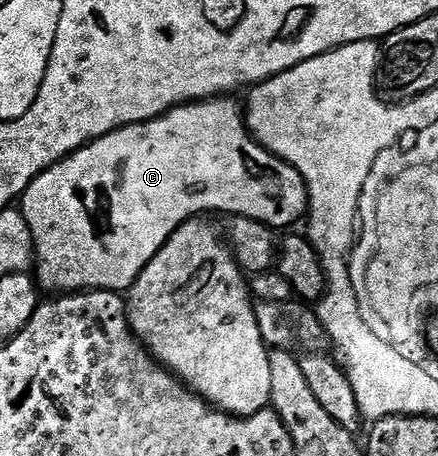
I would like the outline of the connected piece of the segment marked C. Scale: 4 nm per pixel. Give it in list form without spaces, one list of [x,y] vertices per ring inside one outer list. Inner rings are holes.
[[[219,96],[217,98],[208,98],[205,102],[192,102],[184,106],[178,106],[175,110],[170,110],[167,114],[161,114],[158,118],[153,118],[147,122],[137,122],[131,126],[125,126],[119,130],[114,130],[108,136],[100,136],[95,142],[89,142],[87,146],[80,147],[75,154],[69,154],[64,160],[60,160],[56,164],[52,164],[45,172],[38,174],[30,182],[30,187],[27,188],[25,194],[20,199],[20,214],[24,219],[26,218],[26,226],[30,229],[30,234],[34,237],[32,241],[32,250],[36,255],[36,262],[38,258],[38,278],[42,281],[42,286],[46,292],[81,292],[83,290],[116,290],[119,292],[129,291],[134,282],[140,276],[140,272],[144,272],[147,264],[156,256],[156,252],[160,252],[160,248],[164,248],[164,244],[172,236],[172,232],[176,232],[178,227],[183,226],[185,222],[197,219],[205,210],[219,210],[222,216],[238,215],[240,217],[250,217],[252,220],[263,222],[269,228],[277,228],[276,226],[290,226],[293,222],[301,223],[308,213],[310,205],[310,198],[306,195],[306,179],[303,178],[301,172],[295,166],[289,166],[283,158],[277,158],[270,151],[263,148],[263,146],[254,139],[254,135],[250,133],[246,125],[246,116],[243,107],[238,107],[237,97],[234,96]]]

